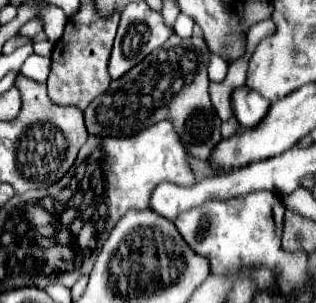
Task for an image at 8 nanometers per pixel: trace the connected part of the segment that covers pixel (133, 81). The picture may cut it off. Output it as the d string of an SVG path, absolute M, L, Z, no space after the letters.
M173 34L159 50L145 56L145 60L125 76L113 80L109 90L87 106L83 114L89 136L127 138L161 120L169 120L185 148L195 158L207 160L221 140L221 120L217 118L207 92L207 62L209 48L203 38L181 38Z

